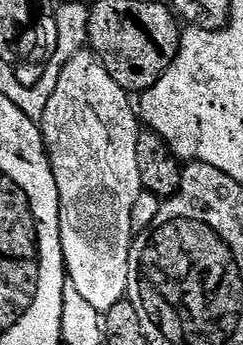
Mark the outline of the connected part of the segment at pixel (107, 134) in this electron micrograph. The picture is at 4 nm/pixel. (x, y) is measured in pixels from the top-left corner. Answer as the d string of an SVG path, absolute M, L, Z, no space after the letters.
M90 50L79 51L61 69L61 77L57 77L57 89L49 97L49 105L45 105L45 113L41 120L41 130L43 132L43 144L47 147L47 156L53 169L53 181L57 181L57 193L59 194L59 228L61 229L61 245L63 246L63 263L67 266L67 277L100 313L105 313L113 309L113 305L120 303L127 294L127 282L129 281L129 253L133 242L133 232L131 230L131 218L133 217L133 205L137 202L137 197L144 191L141 181L141 169L137 165L137 137L141 130L141 119L133 106L132 96L113 77L109 77L109 69Z

